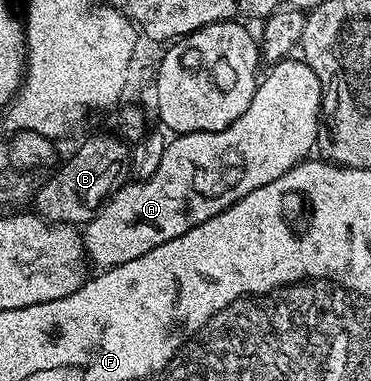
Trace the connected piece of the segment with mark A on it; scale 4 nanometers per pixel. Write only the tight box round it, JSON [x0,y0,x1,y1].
[83,58,323,268]

